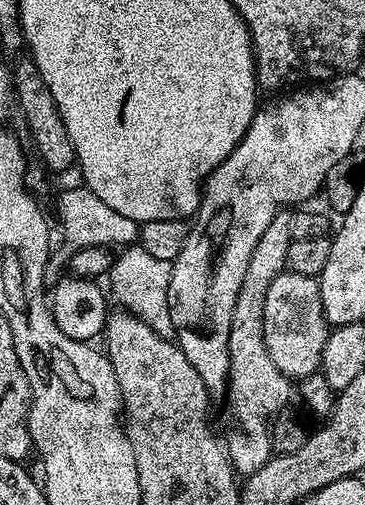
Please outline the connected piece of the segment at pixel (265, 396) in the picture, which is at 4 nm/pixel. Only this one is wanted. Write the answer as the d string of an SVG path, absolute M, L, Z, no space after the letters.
M278 212L264 230L264 235L260 235L256 251L252 251L252 259L248 259L248 271L244 271L244 283L240 284L240 295L236 295L236 307L232 307L232 327L228 331L228 398L230 413L246 436L246 445L229 446L228 449L230 464L238 475L249 475L264 467L268 460L268 449L264 444L268 426L280 410L291 404L291 378L284 376L280 367L272 363L272 355L268 355L264 343L264 299L268 299L268 287L272 287L281 273L287 272L288 247L296 239L292 235L290 219L289 212Z

